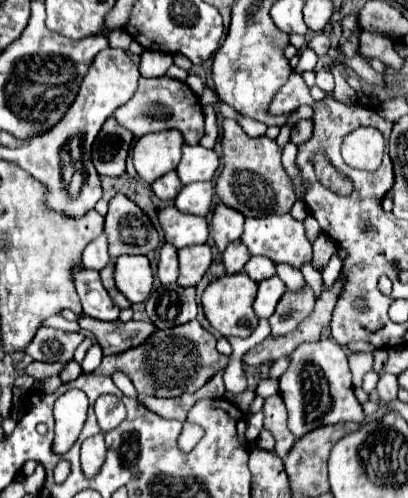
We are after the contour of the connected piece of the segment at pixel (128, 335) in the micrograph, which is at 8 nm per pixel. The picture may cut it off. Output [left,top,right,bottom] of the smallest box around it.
[77,314,155,356]

